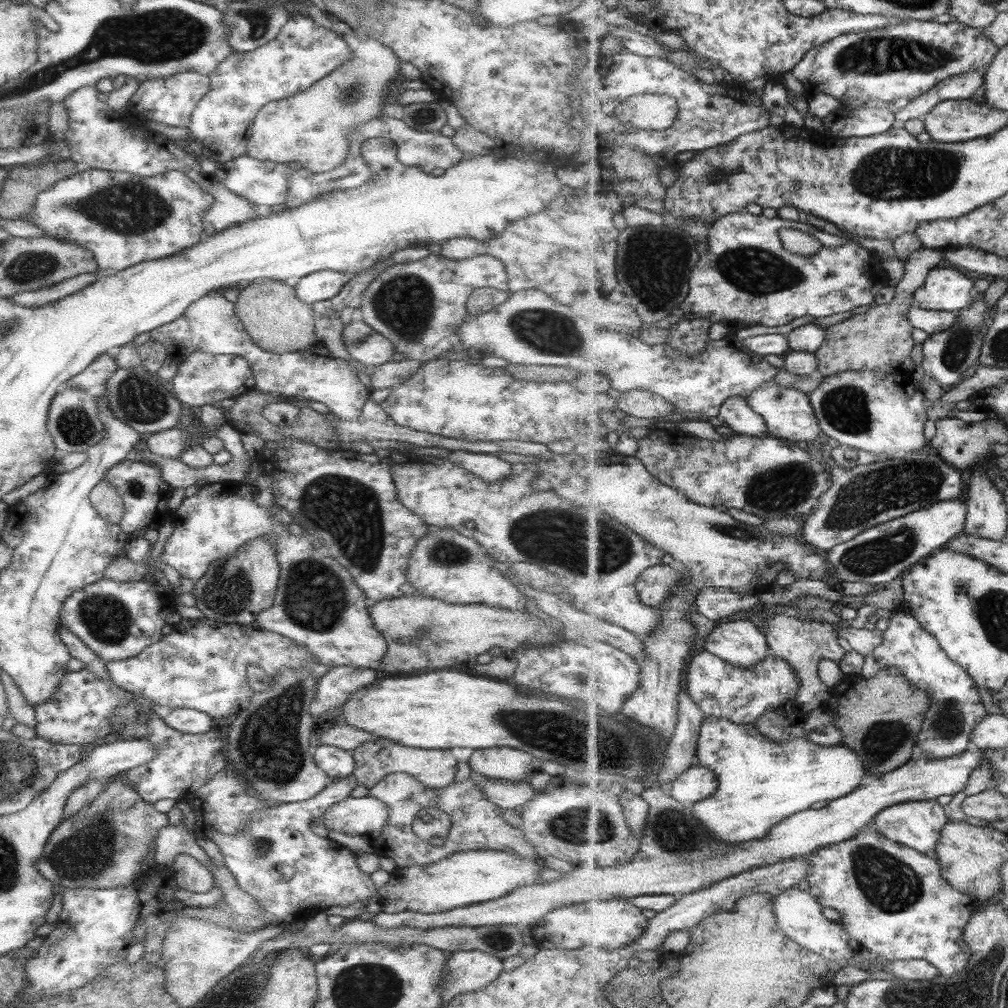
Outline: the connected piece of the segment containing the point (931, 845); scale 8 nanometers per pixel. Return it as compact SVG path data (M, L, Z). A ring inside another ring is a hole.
M933 799L894 804L881 811L873 825L880 833L893 840L901 841L911 848L916 848L919 852L934 855L937 845L940 843L942 828L947 822L949 822L949 818L945 816L945 808L936 799Z

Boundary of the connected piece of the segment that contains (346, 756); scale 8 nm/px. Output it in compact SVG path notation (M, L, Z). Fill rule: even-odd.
M317 746L312 759L330 781L350 776L354 767L352 753L331 746Z

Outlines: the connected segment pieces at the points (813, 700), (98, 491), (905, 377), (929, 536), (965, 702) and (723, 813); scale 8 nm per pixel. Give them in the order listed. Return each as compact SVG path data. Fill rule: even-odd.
M781 613L770 616L768 623L763 627L769 647L774 650L773 654L786 660L800 678L800 691L794 704L797 710L810 713L818 709L821 702L832 699L836 694L834 688L827 686L821 680L818 669L823 659L839 662L848 653L837 642L837 628L837 623L801 621L794 616Z
M101 480L88 493L89 504L97 515L109 524L117 524L123 518L124 509L117 491L108 482Z
M921 247L905 262L902 279L896 284L896 295L887 304L870 308L866 313L852 315L849 319L826 328L826 339L818 350L818 369L823 377L832 377L845 371L875 371L891 374L895 382L903 384L909 394L913 394L913 363L909 356L915 348L913 328L907 313L911 310L913 295L925 284L929 272L935 267L945 265L943 249Z
M964 500L936 502L929 508L865 530L855 539L825 552L825 556L829 565L835 569L836 579L839 581L865 582L873 586L887 585L915 564L922 563L936 551L946 548L951 540L964 534L966 517L967 504Z
M892 612L883 643L864 663L858 678L874 677L877 670L887 667L900 668L915 686L932 696L932 706L926 712L924 726L917 737L917 753L934 759L961 755L969 746L973 729L985 718L987 708L981 703L979 687L966 668L957 664L943 650L937 638L921 625L913 613Z
M709 717L703 721L696 751L700 765L706 766L709 770L713 770L717 774L718 789L713 796L691 806L692 813L704 824L704 827L708 830L708 835L726 843L742 843L764 839L776 824L781 823L783 820L788 819L798 812L810 809L813 804L823 802L823 800L830 802L837 798L851 795L854 790L857 790L861 786L861 780L866 775L866 764L860 759L858 751L849 748L845 744L841 744L838 747L824 747L805 737L795 737L793 740L777 742L765 736L754 724L737 724L735 721L725 717Z

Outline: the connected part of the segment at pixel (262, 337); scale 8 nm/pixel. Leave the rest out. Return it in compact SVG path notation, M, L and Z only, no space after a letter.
M259 280L241 288L239 296L234 303L234 313L242 324L247 336L260 348L267 352L284 353L298 350L309 351L316 342L314 336L314 313L309 304L304 304L294 296L293 287L285 285L282 281Z

